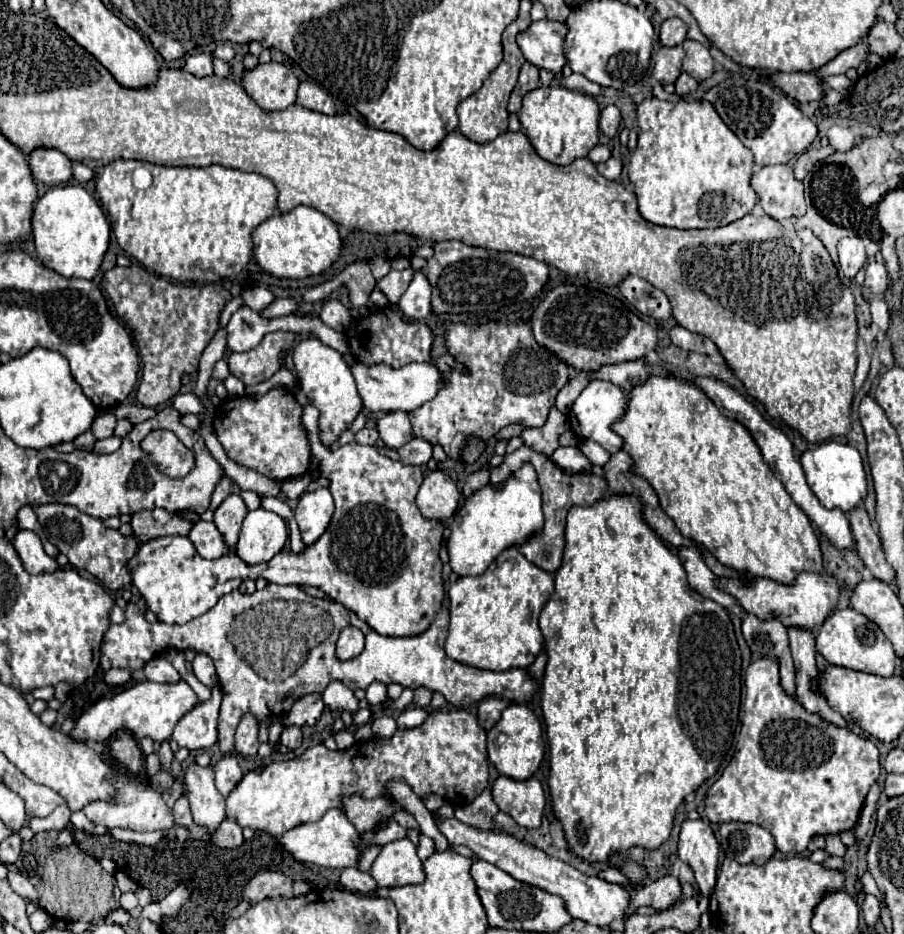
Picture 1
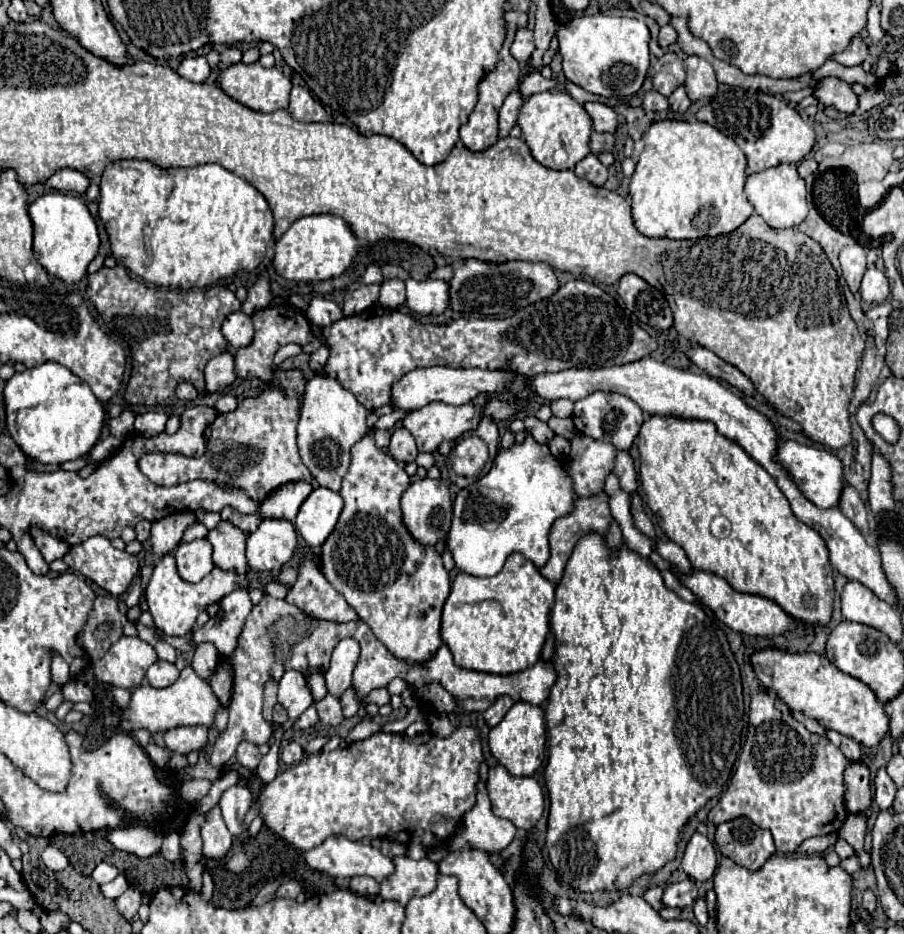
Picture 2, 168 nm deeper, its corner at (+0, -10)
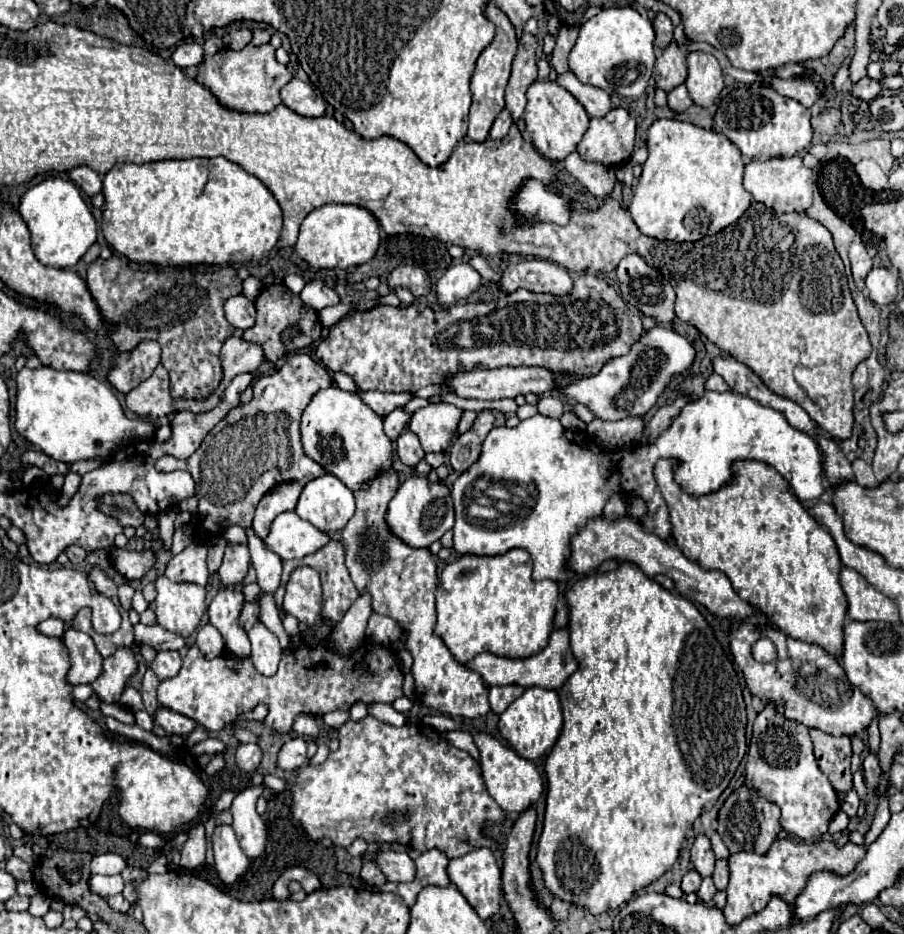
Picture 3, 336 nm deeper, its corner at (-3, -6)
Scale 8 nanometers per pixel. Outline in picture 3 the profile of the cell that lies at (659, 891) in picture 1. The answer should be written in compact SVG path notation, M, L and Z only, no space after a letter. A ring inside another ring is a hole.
M694 869L688 871L682 879L682 891L684 893L696 893L700 889L700 881L702 881L702 877L698 875L698 871L694 871Z

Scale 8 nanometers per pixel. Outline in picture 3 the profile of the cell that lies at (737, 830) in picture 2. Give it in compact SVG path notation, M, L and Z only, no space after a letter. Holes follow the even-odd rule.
M740 785L736 791L730 793L730 797L722 803L718 811L718 833L728 847L730 853L738 851L752 851L758 855L766 855L772 841L780 833L780 807L766 797L762 797L756 789L748 785Z

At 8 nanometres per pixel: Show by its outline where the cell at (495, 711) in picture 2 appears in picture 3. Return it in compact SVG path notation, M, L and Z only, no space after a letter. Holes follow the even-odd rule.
M506 685L506 687L490 687L490 707L494 713L506 711L506 707L524 693L520 685Z

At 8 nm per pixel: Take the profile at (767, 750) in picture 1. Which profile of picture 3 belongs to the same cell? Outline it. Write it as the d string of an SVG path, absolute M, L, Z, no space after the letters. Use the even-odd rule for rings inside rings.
M766 705L754 721L744 773L746 785L754 787L760 795L780 805L782 829L800 839L822 839L822 835L828 831L830 819L840 809L834 787L826 775L818 771L818 763L814 763L808 729L800 723L782 719L782 715L778 715L772 705Z

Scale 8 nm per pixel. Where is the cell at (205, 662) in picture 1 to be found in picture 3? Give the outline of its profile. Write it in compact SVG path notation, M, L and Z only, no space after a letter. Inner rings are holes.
M206 623L198 629L198 635L196 635L196 647L206 655L206 657L214 657L214 655L220 655L224 651L224 639L220 635L220 631L212 625L212 623Z

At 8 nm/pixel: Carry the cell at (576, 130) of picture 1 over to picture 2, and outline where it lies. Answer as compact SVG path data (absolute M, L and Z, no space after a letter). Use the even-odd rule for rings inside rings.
M545 91L531 95L519 109L517 125L523 131L523 139L531 149L531 155L549 169L575 169L575 165L591 155L589 139L593 133L593 121L583 105L579 105L565 91Z

